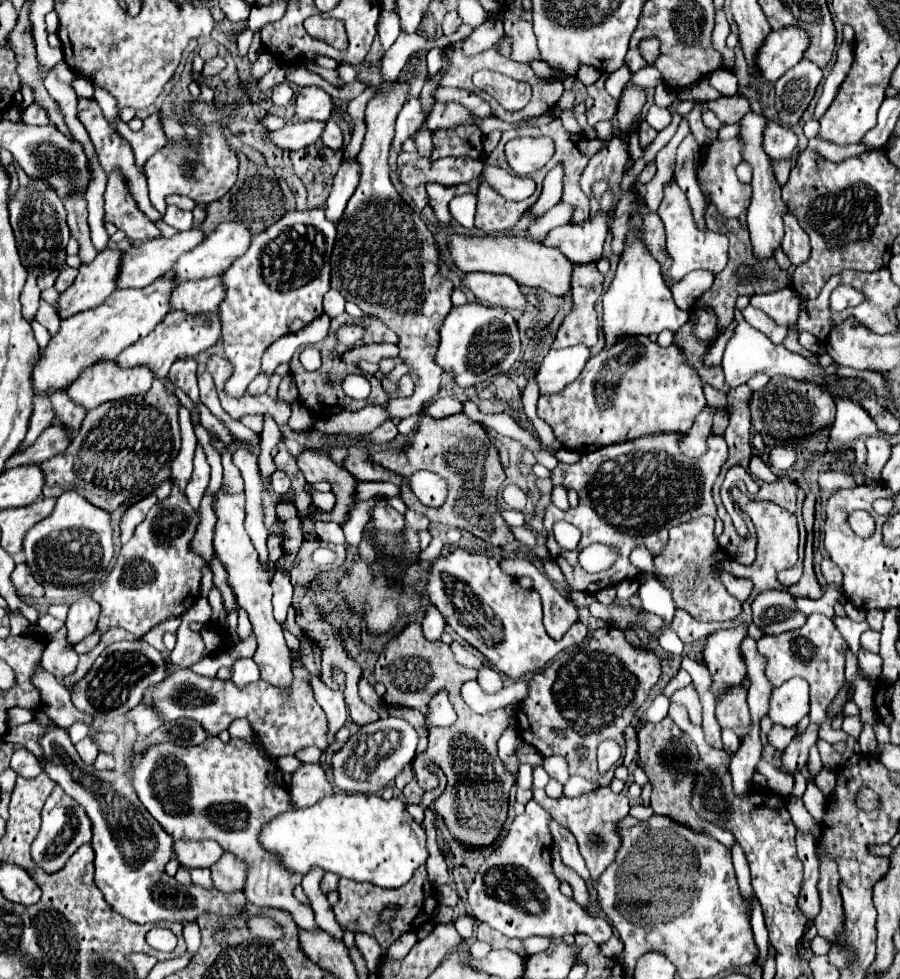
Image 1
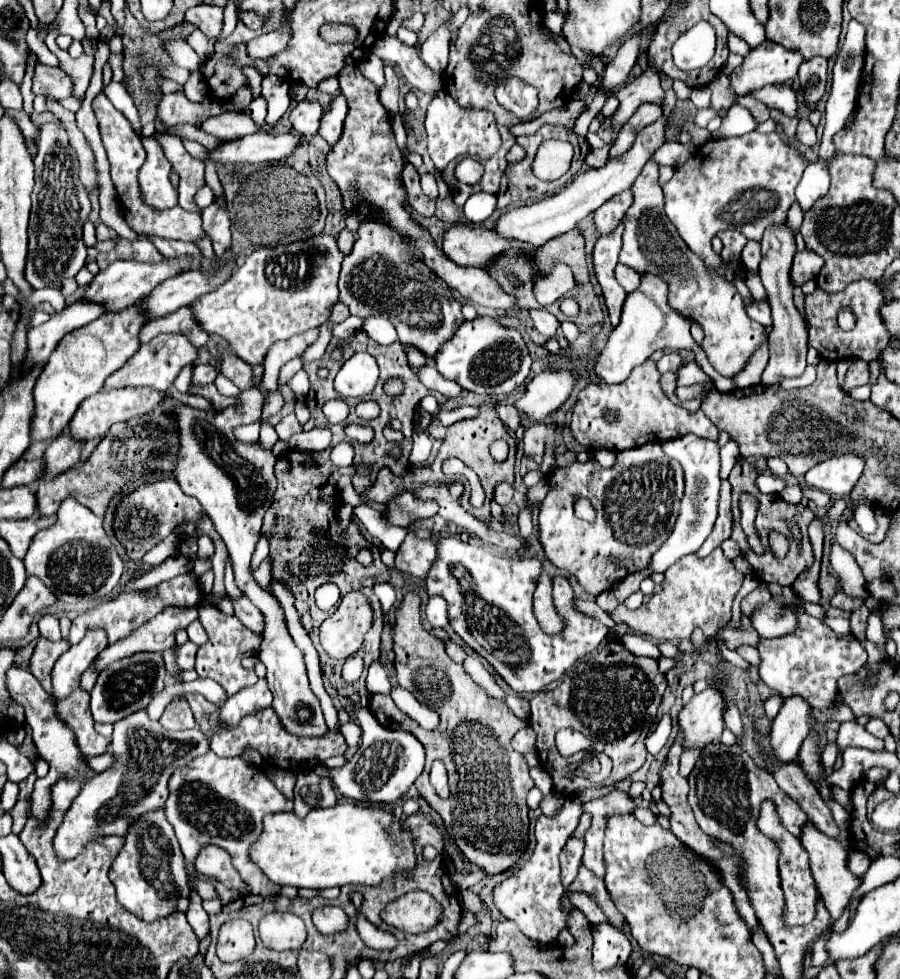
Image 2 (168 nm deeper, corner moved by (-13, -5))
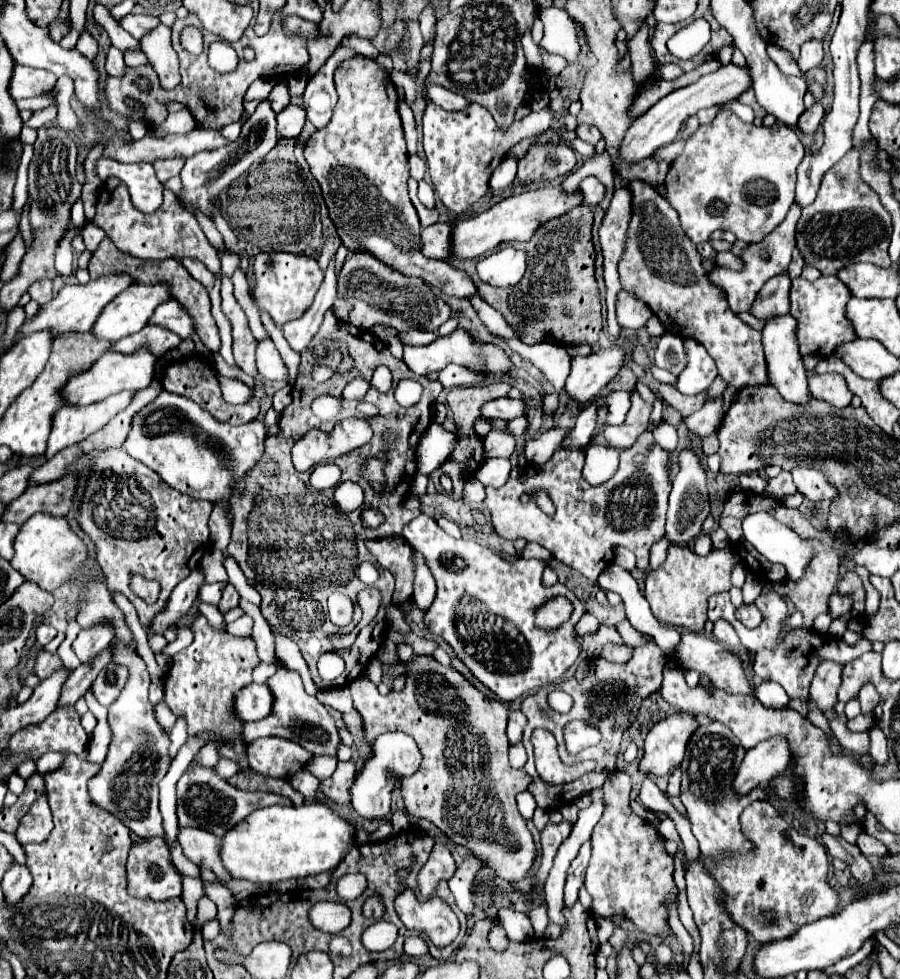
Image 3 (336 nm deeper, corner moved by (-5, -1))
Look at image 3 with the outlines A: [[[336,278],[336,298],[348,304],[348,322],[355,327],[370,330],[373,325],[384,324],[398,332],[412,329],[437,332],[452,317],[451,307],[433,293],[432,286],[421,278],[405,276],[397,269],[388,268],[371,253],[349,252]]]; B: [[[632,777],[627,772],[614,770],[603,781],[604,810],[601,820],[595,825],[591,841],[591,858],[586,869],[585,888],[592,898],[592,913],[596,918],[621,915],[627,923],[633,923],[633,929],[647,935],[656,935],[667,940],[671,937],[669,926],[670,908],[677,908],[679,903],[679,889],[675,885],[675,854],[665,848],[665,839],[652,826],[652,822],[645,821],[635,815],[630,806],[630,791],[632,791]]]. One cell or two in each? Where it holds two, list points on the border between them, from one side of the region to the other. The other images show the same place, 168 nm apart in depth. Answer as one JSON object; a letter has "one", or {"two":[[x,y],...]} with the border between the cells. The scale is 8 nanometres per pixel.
{"A":"one","B":"one"}

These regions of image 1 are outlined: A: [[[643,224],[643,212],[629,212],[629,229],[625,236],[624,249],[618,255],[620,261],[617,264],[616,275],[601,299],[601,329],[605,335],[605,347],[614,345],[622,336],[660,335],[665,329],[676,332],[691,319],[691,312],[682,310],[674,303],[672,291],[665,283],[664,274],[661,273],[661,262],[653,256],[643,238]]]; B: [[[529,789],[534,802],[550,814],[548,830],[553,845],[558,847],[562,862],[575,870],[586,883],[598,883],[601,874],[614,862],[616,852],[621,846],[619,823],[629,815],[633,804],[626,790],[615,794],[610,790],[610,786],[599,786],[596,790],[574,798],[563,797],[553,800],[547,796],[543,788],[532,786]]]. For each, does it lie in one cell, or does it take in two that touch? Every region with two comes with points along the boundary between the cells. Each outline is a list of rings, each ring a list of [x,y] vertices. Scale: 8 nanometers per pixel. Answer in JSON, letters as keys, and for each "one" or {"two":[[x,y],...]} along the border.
{"A":"one","B":{"two":[[551,819],[553,818],[560,823],[574,836],[577,850],[587,868],[590,883]]}}

